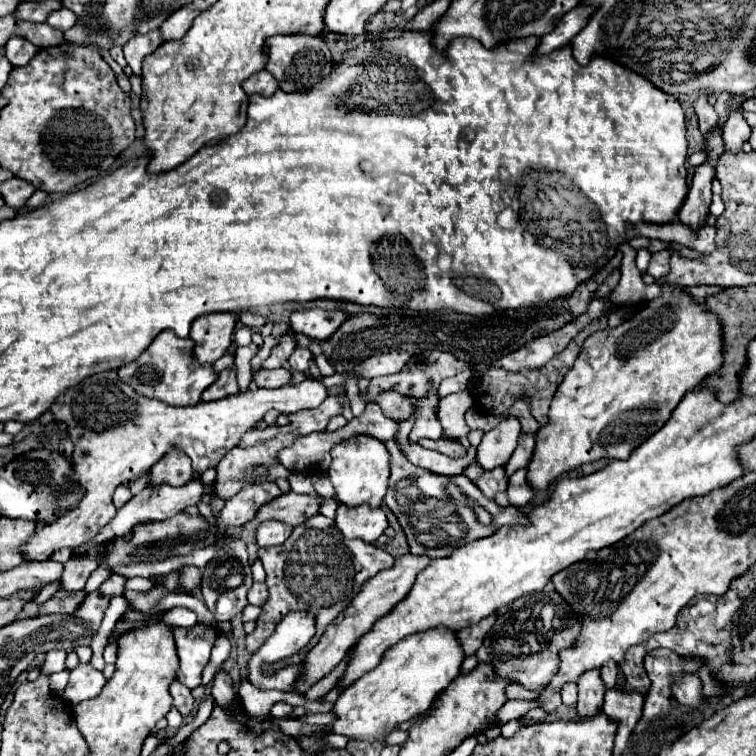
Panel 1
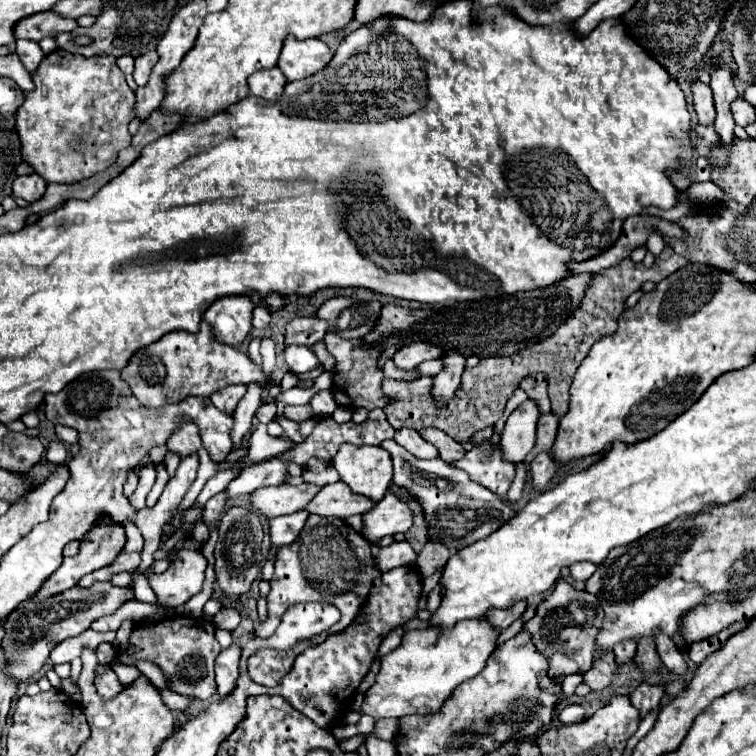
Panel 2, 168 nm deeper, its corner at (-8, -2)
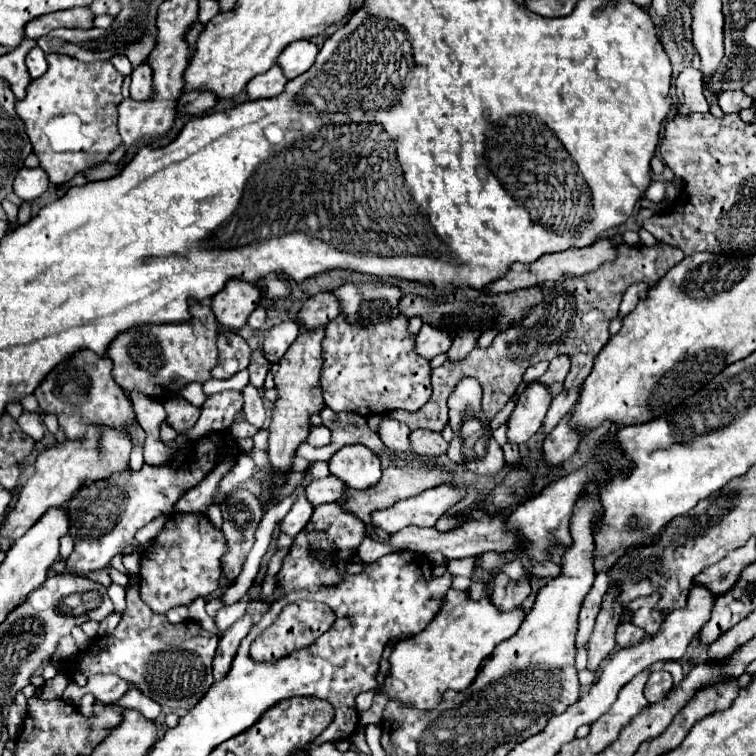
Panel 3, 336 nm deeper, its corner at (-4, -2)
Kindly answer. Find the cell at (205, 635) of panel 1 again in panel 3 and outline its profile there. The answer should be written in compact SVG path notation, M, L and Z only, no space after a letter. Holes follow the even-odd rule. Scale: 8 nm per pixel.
M129 588L127 608L115 632L109 636L91 638L87 650L79 652L69 664L65 664L63 672L69 678L77 672L85 678L95 674L115 674L155 700L159 706L191 710L215 682L211 676L211 662L217 642L217 634L203 630L193 620L171 624L163 614L155 614L141 600L137 588Z

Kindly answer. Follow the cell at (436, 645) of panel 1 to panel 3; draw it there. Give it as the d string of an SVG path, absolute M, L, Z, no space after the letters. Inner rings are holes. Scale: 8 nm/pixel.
M449 590L445 604L435 620L417 636L401 640L391 652L391 674L387 676L381 692L391 700L399 700L407 706L417 706L419 710L433 710L445 690L461 692L465 690L485 658L491 656L495 646L511 638L521 622L525 620L525 610L515 608L513 612L501 612L489 600L469 600L465 590Z

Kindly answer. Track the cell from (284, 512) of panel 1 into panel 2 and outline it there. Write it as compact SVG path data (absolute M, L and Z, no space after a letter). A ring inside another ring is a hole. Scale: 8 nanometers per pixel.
M339 480L335 484L323 486L317 492L317 496L305 506L305 510L309 514L319 514L319 516L347 518L353 514L367 512L373 506L375 506L375 502L371 502L365 496L357 496L355 492L351 492L351 488L343 480Z

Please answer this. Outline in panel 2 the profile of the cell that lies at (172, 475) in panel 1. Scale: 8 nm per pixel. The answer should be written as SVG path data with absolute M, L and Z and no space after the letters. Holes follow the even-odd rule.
M181 422L179 428L173 432L173 436L167 440L167 450L177 454L179 458L187 458L195 454L201 448L199 428L193 422Z

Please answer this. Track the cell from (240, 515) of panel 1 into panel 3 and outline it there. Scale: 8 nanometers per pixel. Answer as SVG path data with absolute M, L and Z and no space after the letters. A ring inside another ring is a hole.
M329 474L327 478L321 478L321 480L313 480L307 484L305 492L307 492L307 498L311 504L319 506L319 504L325 504L325 502L337 502L343 492L345 492L345 484L341 484L341 480L337 480L337 476Z

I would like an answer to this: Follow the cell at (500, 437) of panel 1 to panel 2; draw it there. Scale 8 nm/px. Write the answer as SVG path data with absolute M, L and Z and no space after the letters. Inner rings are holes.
M525 400L507 418L505 430L499 440L499 450L503 460L519 464L531 452L535 444L535 426L539 420L539 410L533 400Z

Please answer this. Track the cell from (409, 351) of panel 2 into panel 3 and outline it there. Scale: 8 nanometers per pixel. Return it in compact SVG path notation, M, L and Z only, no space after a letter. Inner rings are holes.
M423 324L421 332L417 334L417 352L427 360L433 360L437 354L447 352L451 342L453 336L449 336L449 332L441 332L431 324Z

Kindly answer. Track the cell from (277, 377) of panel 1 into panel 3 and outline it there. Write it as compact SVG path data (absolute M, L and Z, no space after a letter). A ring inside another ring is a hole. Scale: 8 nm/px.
M191 300L191 318L187 324L141 324L141 328L129 328L129 332L121 332L113 344L109 344L109 358L113 360L113 378L115 382L129 390L139 390L147 396L157 396L169 400L179 394L179 390L189 382L205 382L211 378L211 370L217 364L217 320L207 302L193 304Z

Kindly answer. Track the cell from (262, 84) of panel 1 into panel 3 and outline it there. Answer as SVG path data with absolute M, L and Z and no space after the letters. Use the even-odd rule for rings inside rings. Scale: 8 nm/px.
M275 64L273 68L269 68L265 74L259 74L255 78L249 80L247 84L247 94L251 100L259 100L259 98L275 98L277 94L283 92L285 84L289 80L285 78L285 74L281 72L281 68Z

